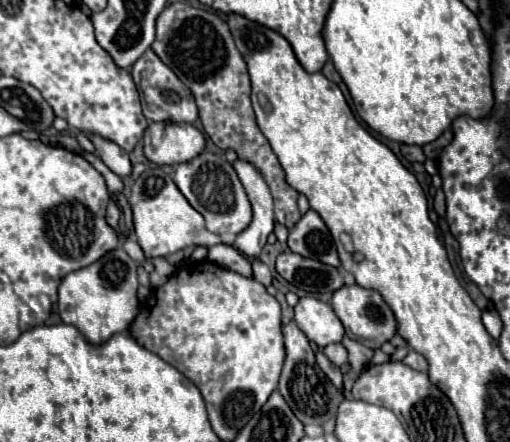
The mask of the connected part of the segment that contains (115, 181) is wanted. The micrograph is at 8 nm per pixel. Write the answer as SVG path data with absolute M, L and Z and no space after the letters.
M81 152L83 154L83 158L87 160L87 162L91 162L101 174L103 174L103 178L105 178L105 182L107 182L107 188L109 188L109 192L115 196L115 194L119 194L121 190L123 190L123 182L121 182L121 178L117 176L117 174L113 174L103 162L101 162L101 158L99 156L95 156L95 154L91 154L91 152Z

